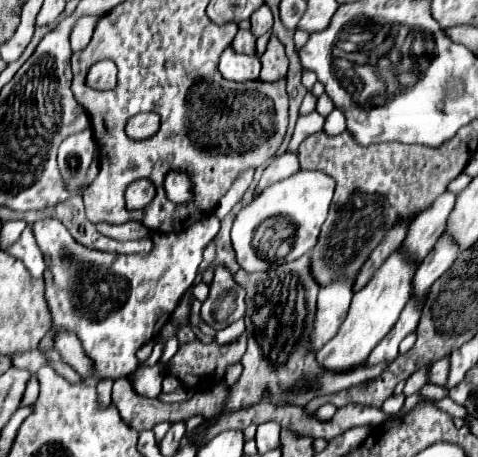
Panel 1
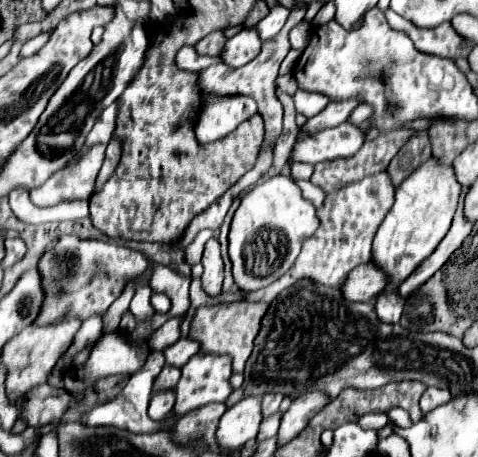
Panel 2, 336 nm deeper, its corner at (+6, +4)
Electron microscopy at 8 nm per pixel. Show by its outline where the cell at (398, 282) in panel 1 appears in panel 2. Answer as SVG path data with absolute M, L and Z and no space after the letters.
M435 159L419 165L395 191L395 203L387 217L383 219L375 241L373 241L373 265L377 265L387 277L389 285L381 293L389 293L397 289L415 269L421 265L441 243L453 215L457 211L461 195L461 185L453 175L451 165L437 163Z

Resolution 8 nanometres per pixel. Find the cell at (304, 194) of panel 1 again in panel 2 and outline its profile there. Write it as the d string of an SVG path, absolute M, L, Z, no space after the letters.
M277 175L255 185L241 197L229 231L229 257L237 287L255 291L279 279L295 263L303 241L313 235L317 225L317 209L311 201L303 199L293 177Z

